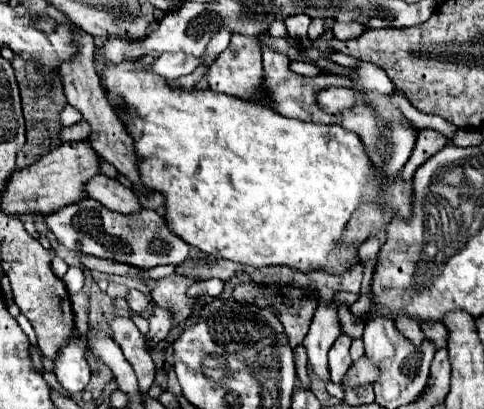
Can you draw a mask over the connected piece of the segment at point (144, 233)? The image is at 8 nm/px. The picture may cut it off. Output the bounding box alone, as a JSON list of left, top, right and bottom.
[43,198,189,268]

